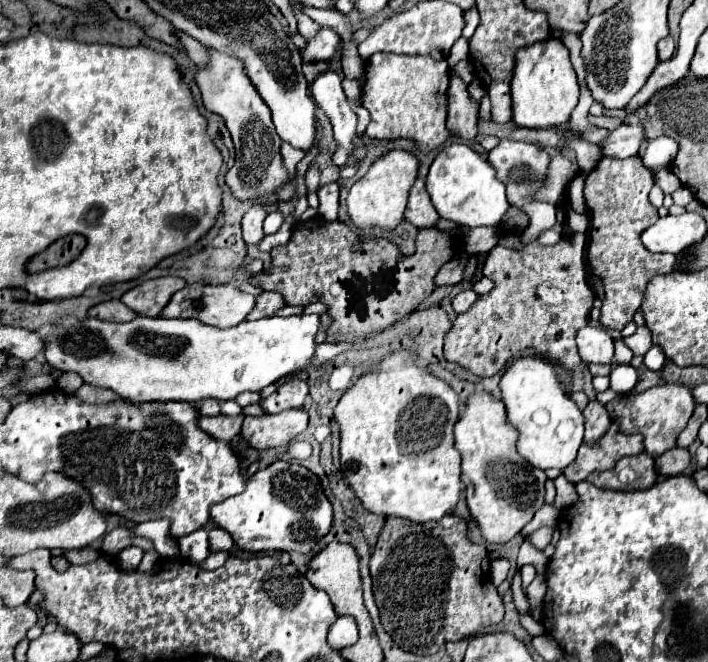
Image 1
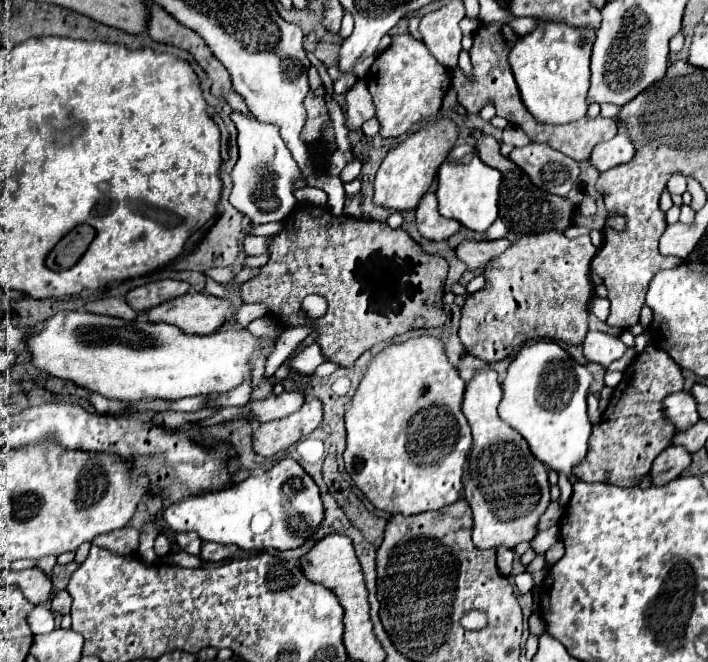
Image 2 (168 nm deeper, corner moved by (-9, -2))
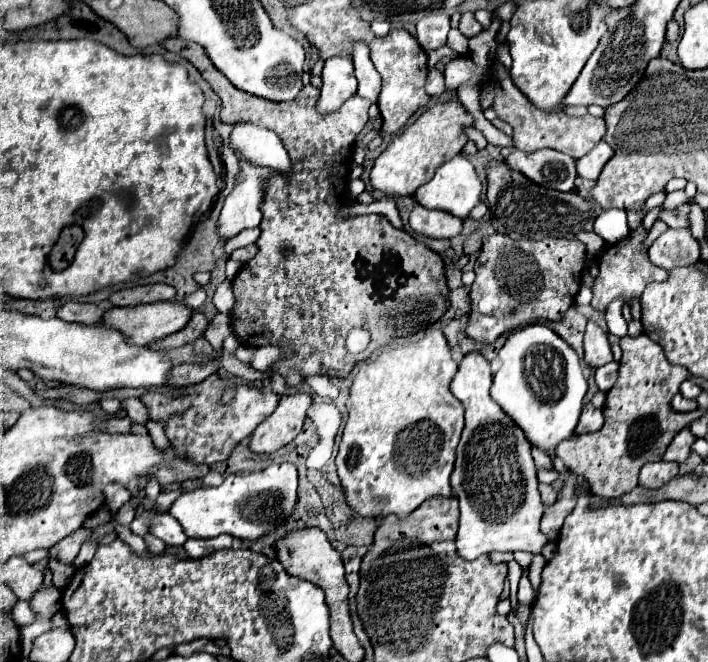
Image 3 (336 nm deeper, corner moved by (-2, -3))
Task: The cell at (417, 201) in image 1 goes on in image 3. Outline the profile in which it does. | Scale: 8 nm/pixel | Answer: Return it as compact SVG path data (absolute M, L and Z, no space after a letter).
M417 204L409 216L409 226L415 232L431 238L453 238L461 232L463 220L457 216L451 216L449 212L427 210Z

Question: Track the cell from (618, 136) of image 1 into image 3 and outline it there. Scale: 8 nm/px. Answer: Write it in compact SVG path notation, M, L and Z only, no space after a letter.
M601 140L591 152L587 152L583 158L579 158L575 162L577 164L577 174L585 180L597 180L603 166L611 158L611 154L613 154L613 148L607 142Z

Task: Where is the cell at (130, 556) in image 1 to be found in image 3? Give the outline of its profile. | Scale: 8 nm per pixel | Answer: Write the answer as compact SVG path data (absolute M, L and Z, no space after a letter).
M145 534L143 540L145 540L145 546L147 546L149 552L153 552L153 554L163 554L163 550L165 550L163 540L159 540L157 536L151 536L151 534Z

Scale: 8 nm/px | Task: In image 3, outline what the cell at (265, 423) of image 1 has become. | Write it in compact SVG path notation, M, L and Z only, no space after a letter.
M291 394L281 396L277 410L263 420L251 434L249 446L253 452L275 452L281 446L289 444L303 426L305 412L311 406L309 394Z

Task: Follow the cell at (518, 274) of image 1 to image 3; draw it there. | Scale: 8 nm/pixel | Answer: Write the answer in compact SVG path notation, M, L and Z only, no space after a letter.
M493 234L483 238L481 254L475 262L475 282L471 286L471 318L467 324L467 336L479 342L493 342L505 332L513 332L537 320L561 320L565 310L573 304L581 286L581 270L585 266L585 244L567 238L543 238L543 240L511 240L505 234Z

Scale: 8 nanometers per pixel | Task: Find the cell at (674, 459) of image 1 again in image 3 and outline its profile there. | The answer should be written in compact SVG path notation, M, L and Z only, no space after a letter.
M647 462L639 472L639 486L643 488L661 488L669 480L673 480L679 472L679 464L675 462Z

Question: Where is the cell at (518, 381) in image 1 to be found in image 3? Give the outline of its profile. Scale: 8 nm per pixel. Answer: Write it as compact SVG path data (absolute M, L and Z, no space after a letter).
M529 324L511 332L499 350L501 368L491 386L491 398L523 428L529 442L551 452L561 440L573 436L587 392L577 352L547 324Z

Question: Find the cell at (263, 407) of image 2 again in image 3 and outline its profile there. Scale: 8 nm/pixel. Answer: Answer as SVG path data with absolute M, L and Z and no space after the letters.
M211 374L199 384L187 386L183 394L161 394L149 390L141 396L149 412L149 420L165 422L167 438L179 458L185 458L193 464L215 464L229 458L233 448L247 438L267 416L271 416L279 404L279 394L271 390L259 390L245 384L235 386L235 394L231 402L221 402L223 390L227 388L225 376Z

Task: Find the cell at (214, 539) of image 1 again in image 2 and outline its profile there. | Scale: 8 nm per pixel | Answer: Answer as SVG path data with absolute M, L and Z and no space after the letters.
M204 543L202 545L202 559L204 561L224 561L236 553L238 547L234 545L220 545L220 543Z

